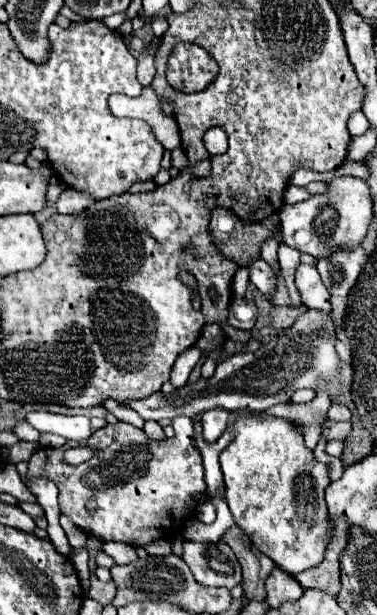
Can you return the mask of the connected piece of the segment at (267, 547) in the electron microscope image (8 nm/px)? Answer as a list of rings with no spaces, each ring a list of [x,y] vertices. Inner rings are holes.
[[[237,418],[229,428],[235,434],[235,440],[221,452],[221,470],[225,474],[225,498],[235,524],[249,536],[259,552],[267,554],[281,570],[293,576],[321,564],[333,528],[327,520],[329,514],[325,504],[325,488],[331,482],[327,468],[315,460],[311,450],[305,448],[303,436],[295,432],[295,426],[289,420]]]

